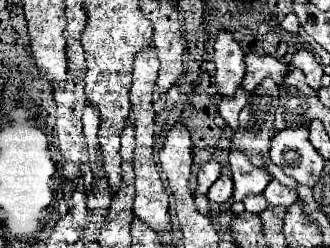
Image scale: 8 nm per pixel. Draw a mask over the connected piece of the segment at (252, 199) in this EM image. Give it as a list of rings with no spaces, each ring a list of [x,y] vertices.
[[[259,194],[259,196],[247,196],[245,200],[243,200],[243,204],[245,204],[245,210],[249,212],[249,214],[261,214],[269,204],[267,204],[267,200],[263,198],[263,194]]]

